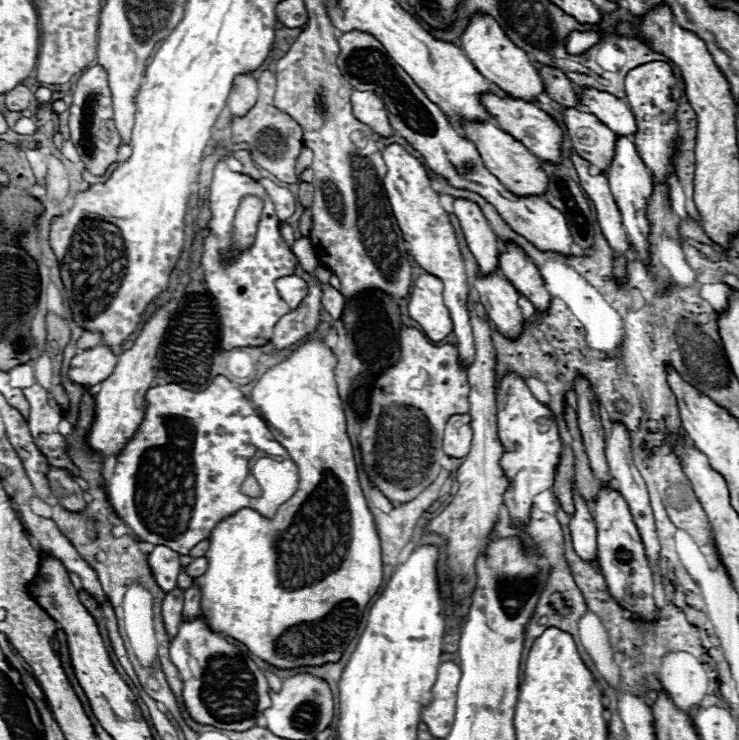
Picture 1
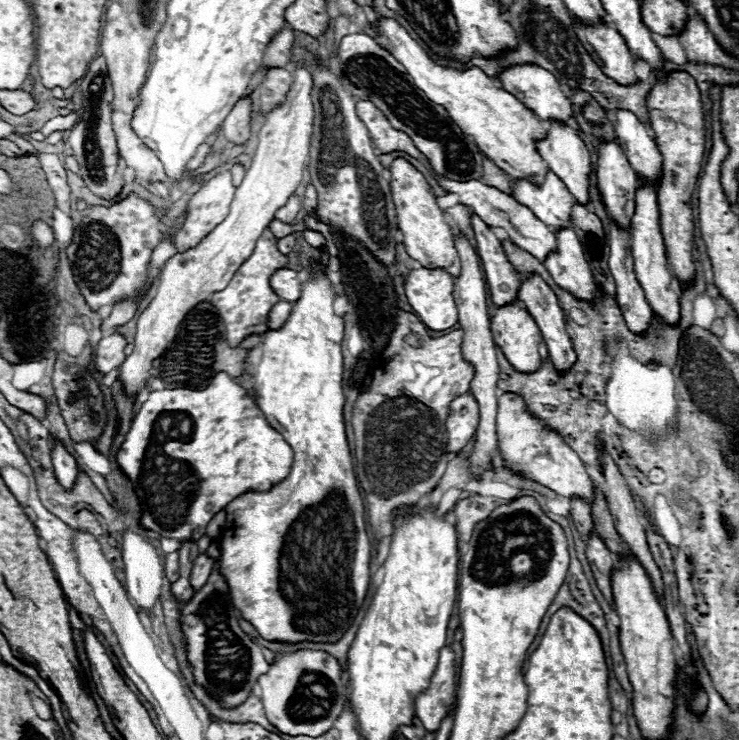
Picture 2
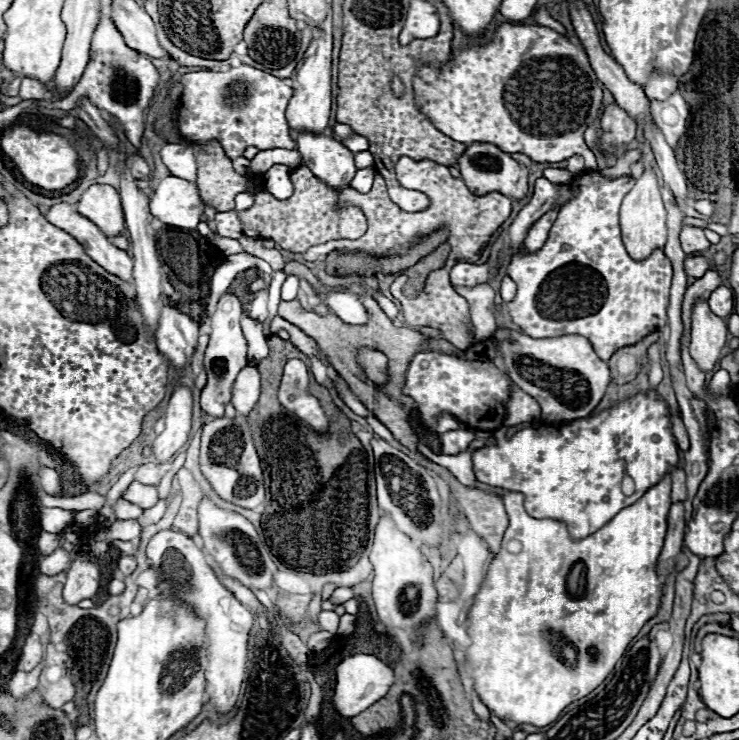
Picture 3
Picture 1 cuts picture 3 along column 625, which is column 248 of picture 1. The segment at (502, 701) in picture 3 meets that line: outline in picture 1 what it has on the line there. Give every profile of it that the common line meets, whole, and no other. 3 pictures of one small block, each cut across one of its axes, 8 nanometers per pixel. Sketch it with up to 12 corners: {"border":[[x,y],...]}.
{"border":[[332,350],[252,404],[298,490],[210,534],[200,614],[276,670],[338,662],[382,584]]}

